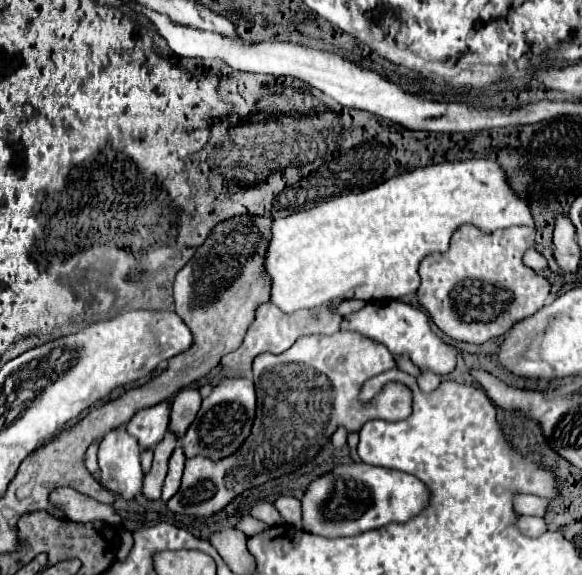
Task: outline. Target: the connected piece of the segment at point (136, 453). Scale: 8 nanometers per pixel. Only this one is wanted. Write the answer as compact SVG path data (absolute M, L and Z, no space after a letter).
M108 432L100 442L98 464L104 488L124 498L140 494L144 472L140 468L140 446L134 436Z

